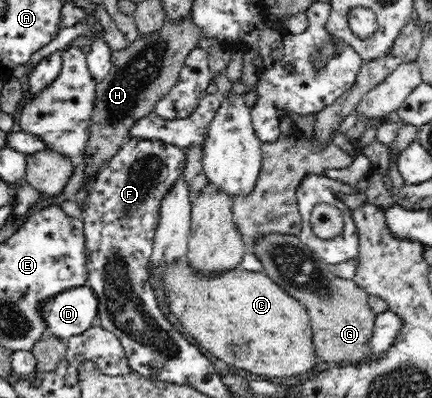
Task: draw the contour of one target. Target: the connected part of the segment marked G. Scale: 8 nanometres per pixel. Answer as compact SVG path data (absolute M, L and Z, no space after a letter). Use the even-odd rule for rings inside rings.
M262 235L256 239L253 254L262 262L263 273L277 283L288 295L297 299L308 312L314 336L314 349L317 361L324 366L329 363L358 364L369 361L371 353L370 337L374 333L376 314L368 306L368 294L353 281L353 279L341 279L334 275L331 266L318 260L306 246L301 243L298 236L294 235Z

